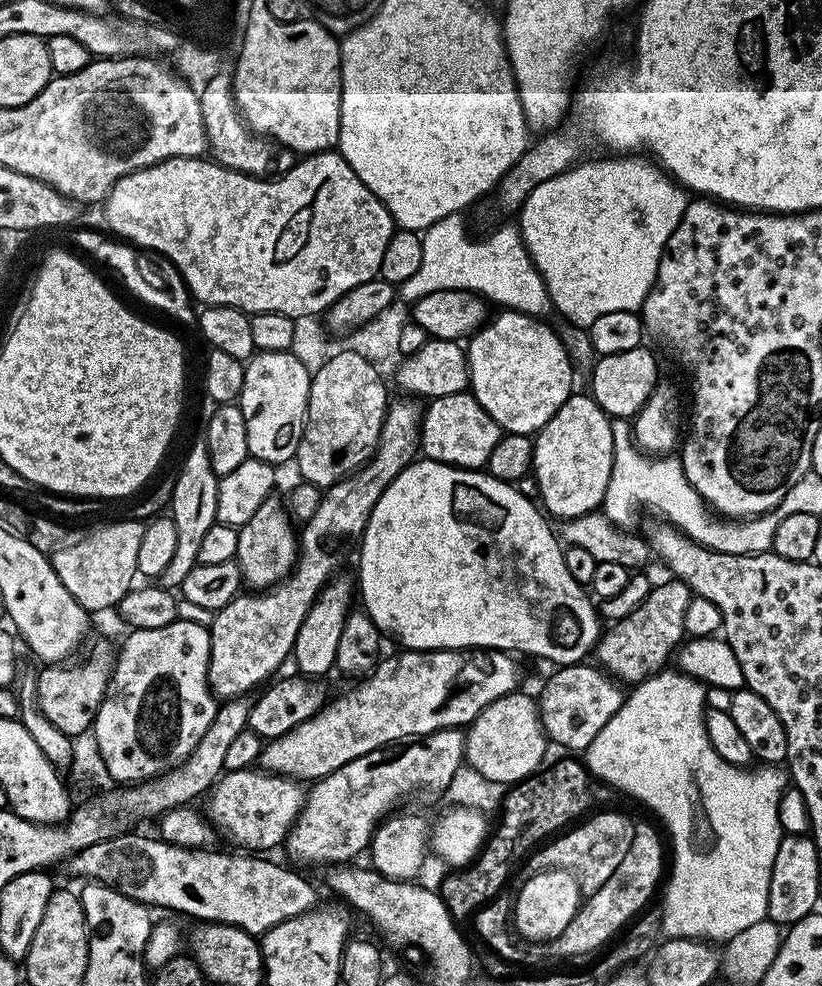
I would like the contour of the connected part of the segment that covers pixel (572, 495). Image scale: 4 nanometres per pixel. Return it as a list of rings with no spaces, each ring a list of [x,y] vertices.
[[[573,394],[552,415],[550,422],[546,422],[546,426],[542,426],[540,431],[535,433],[531,475],[536,477],[536,485],[540,491],[538,500],[549,517],[557,516],[557,521],[568,521],[588,512],[597,511],[601,507],[599,504],[606,500],[608,483],[612,477],[612,461],[616,455],[616,443],[612,437],[613,427],[613,421],[591,395]]]

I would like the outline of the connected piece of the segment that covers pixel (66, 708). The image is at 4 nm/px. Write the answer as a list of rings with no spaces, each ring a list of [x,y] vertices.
[[[96,640],[88,649],[86,648],[79,653],[80,660],[73,659],[71,662],[41,667],[42,670],[39,669],[36,678],[36,701],[42,714],[54,726],[58,726],[62,734],[73,738],[79,738],[83,732],[87,733],[91,729],[112,677],[114,644],[112,648],[110,641]]]

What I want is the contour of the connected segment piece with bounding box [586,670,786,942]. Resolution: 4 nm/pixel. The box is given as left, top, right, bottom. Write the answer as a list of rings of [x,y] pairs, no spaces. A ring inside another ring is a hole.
[[[661,670],[655,676],[649,676],[648,679],[641,680],[625,695],[624,702],[614,714],[614,718],[610,718],[610,722],[606,722],[606,726],[602,726],[602,730],[598,730],[598,738],[594,738],[594,742],[590,742],[590,746],[586,750],[586,763],[588,769],[596,777],[612,785],[613,789],[620,791],[621,788],[622,791],[629,792],[634,799],[641,800],[646,807],[653,808],[664,819],[664,824],[668,827],[669,834],[672,835],[670,852],[671,855],[673,852],[676,857],[673,860],[671,857],[670,860],[672,877],[668,880],[668,889],[664,892],[664,904],[662,903],[665,933],[669,937],[685,940],[727,942],[734,938],[734,934],[742,934],[742,930],[754,926],[754,922],[762,922],[767,917],[768,899],[770,898],[770,874],[774,870],[774,857],[778,855],[778,846],[782,835],[778,806],[786,787],[786,776],[776,766],[739,768],[721,758],[718,750],[714,750],[714,746],[710,746],[710,738],[706,734],[706,726],[704,725],[705,705],[702,706],[698,701],[691,700],[688,697],[689,677],[679,670],[668,671]]]

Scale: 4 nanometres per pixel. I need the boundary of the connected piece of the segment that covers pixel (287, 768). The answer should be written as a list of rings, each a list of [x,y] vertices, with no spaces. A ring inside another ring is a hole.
[[[442,648],[430,652],[397,651],[397,656],[385,655],[367,678],[349,696],[340,696],[336,701],[325,703],[322,711],[306,722],[294,726],[286,734],[267,741],[260,749],[259,767],[274,776],[288,776],[291,780],[315,782],[329,776],[334,770],[370,754],[370,750],[399,744],[409,738],[425,736],[439,728],[459,728],[472,723],[490,702],[502,698],[508,692],[517,691],[520,684],[520,668],[515,655],[495,648],[479,650],[453,650]]]

